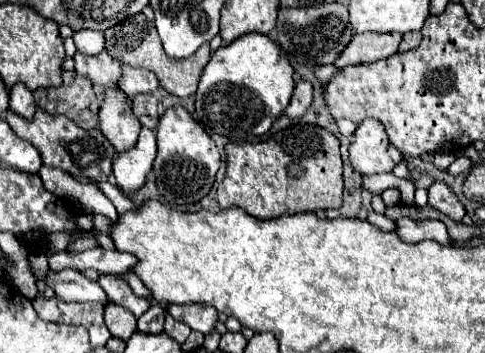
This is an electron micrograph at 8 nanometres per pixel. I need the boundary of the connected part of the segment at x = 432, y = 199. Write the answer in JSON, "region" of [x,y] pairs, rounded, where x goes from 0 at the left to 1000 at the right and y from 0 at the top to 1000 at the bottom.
{"region":[[[897,516],[897,521],[889,521],[889,533],[880,544],[885,544],[885,584],[889,589],[897,589],[901,601],[926,612],[938,629],[951,629],[955,584],[942,567],[942,555],[930,544],[926,527],[918,527],[909,516]]]}

